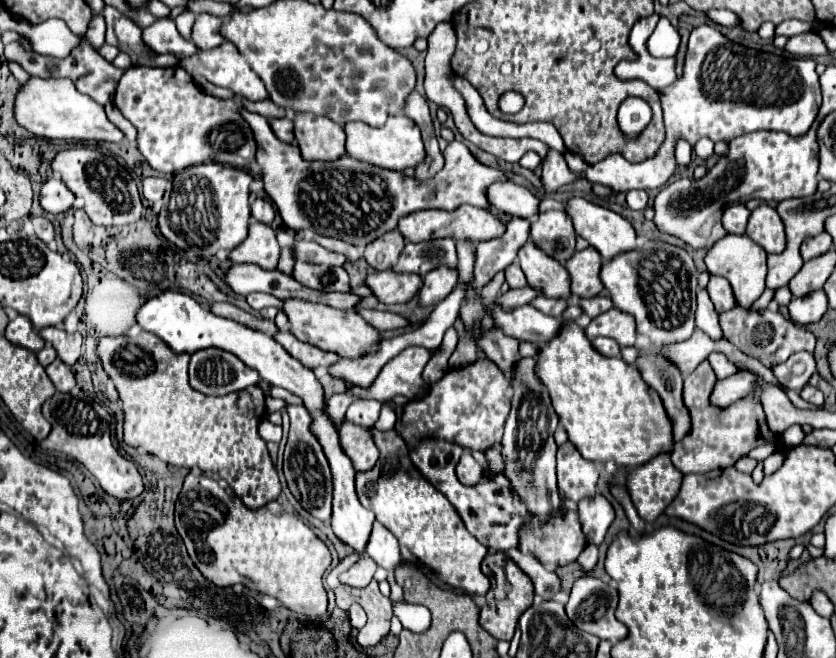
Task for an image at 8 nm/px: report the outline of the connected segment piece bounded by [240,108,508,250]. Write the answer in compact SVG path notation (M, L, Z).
M244 108L240 112L250 124L258 144L256 160L262 168L264 190L278 206L284 224L292 230L312 230L316 234L346 240L360 250L384 232L394 230L398 220L412 212L430 208L452 210L460 204L486 208L486 188L492 182L508 180L498 168L480 164L462 142L448 144L444 150L444 168L428 180L416 180L404 172L376 168L372 164L352 160L348 154L340 156L340 160L334 160L332 164L318 160L306 162L300 156L298 144L280 142L264 116L252 114Z

